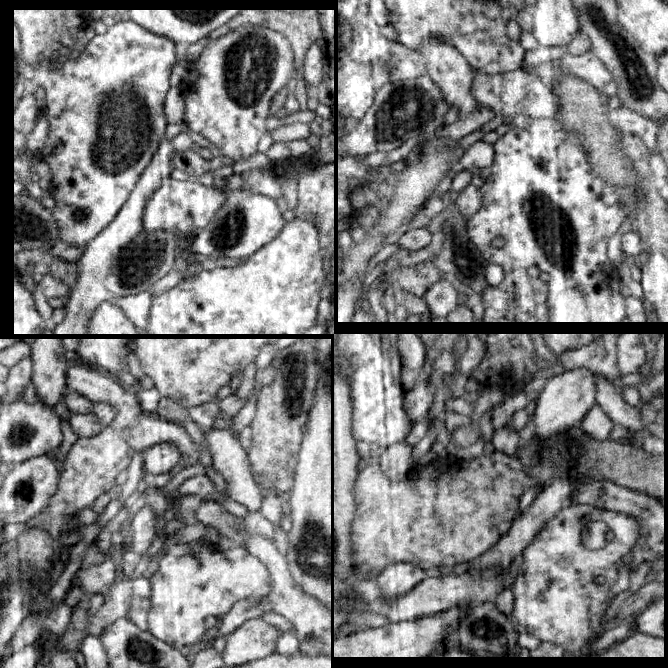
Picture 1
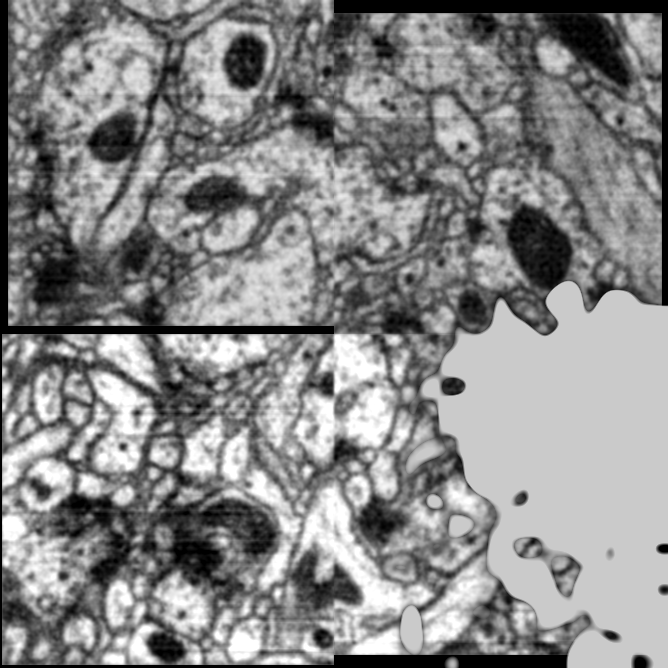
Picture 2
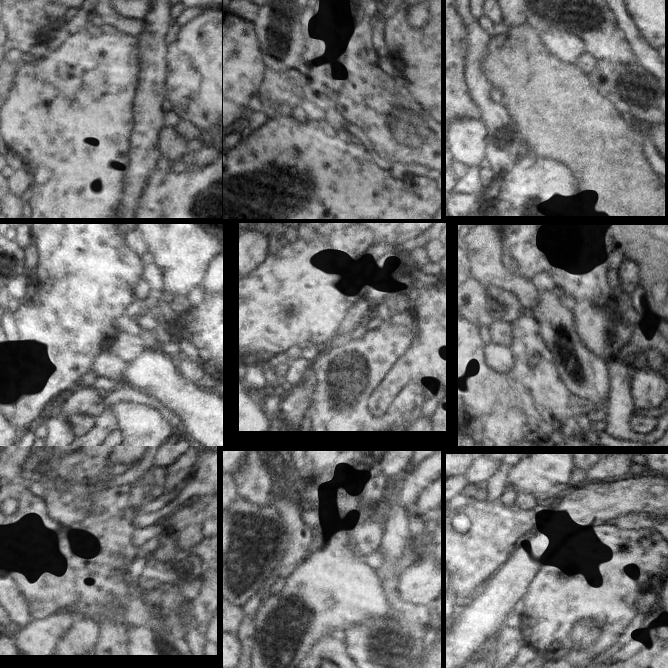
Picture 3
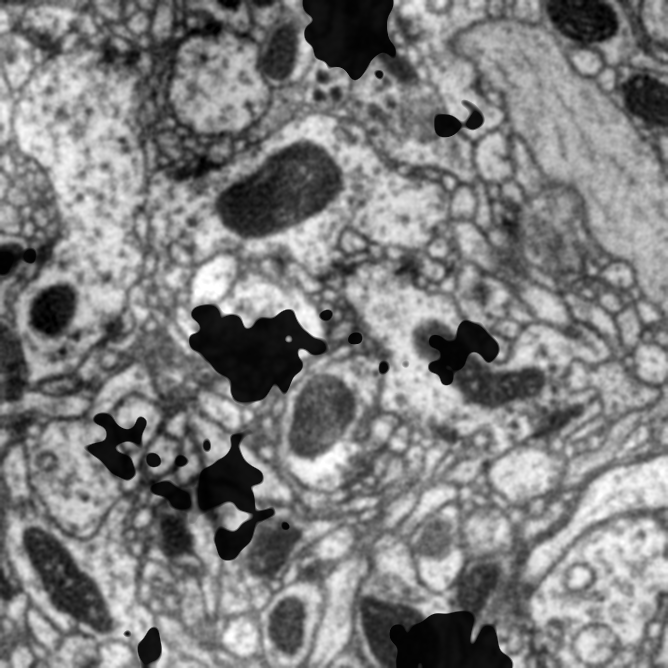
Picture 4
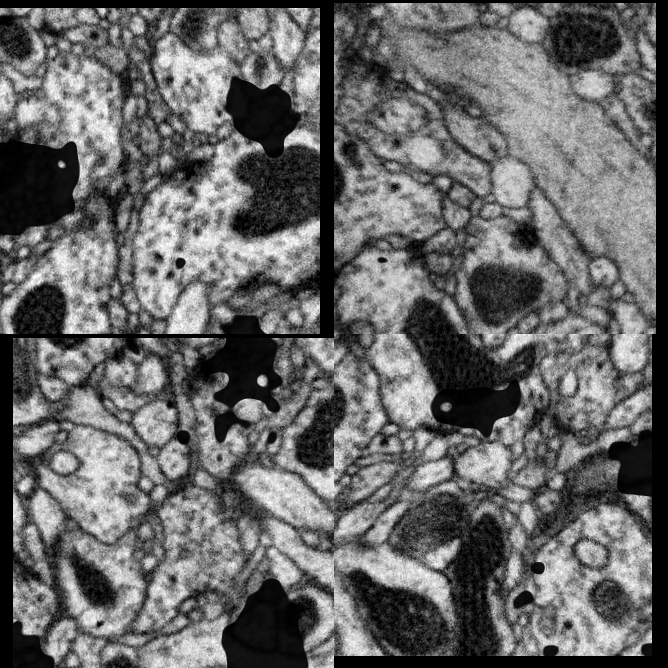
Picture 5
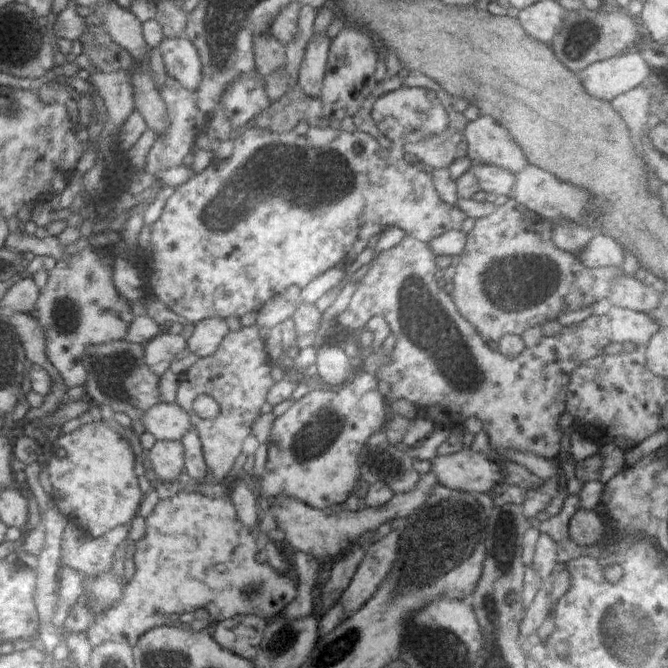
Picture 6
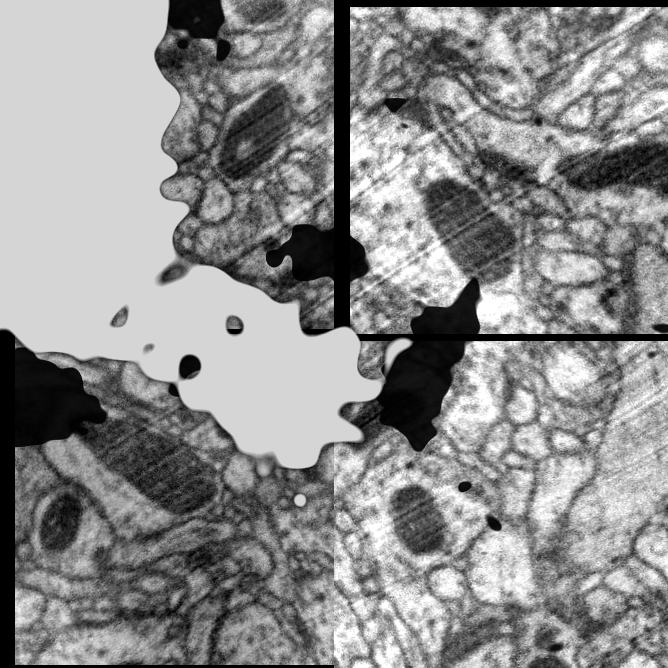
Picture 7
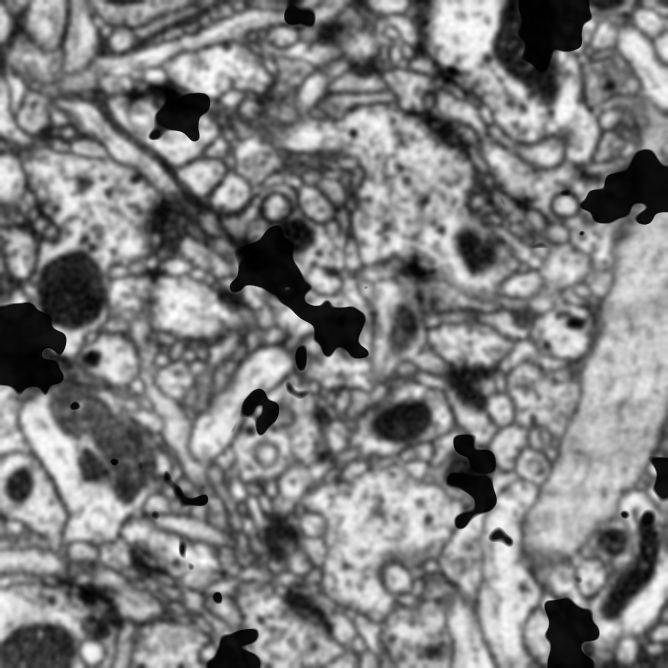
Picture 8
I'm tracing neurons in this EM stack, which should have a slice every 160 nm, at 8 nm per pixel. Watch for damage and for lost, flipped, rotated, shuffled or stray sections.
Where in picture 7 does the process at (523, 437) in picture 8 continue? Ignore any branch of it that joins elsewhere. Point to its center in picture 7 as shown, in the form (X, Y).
(530, 442)

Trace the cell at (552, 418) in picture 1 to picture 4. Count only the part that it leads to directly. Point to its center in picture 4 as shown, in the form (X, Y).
(525, 473)

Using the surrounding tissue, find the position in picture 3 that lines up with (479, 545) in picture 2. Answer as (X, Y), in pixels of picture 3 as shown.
(489, 562)

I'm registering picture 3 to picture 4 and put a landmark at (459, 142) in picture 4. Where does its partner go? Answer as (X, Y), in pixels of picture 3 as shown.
(450, 145)

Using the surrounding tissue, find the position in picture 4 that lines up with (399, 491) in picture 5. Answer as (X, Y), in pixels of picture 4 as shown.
(406, 503)

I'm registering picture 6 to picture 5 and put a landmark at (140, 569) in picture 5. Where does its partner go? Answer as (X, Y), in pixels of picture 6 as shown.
(126, 563)

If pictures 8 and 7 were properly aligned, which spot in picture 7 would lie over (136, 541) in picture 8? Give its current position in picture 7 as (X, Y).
(189, 556)

